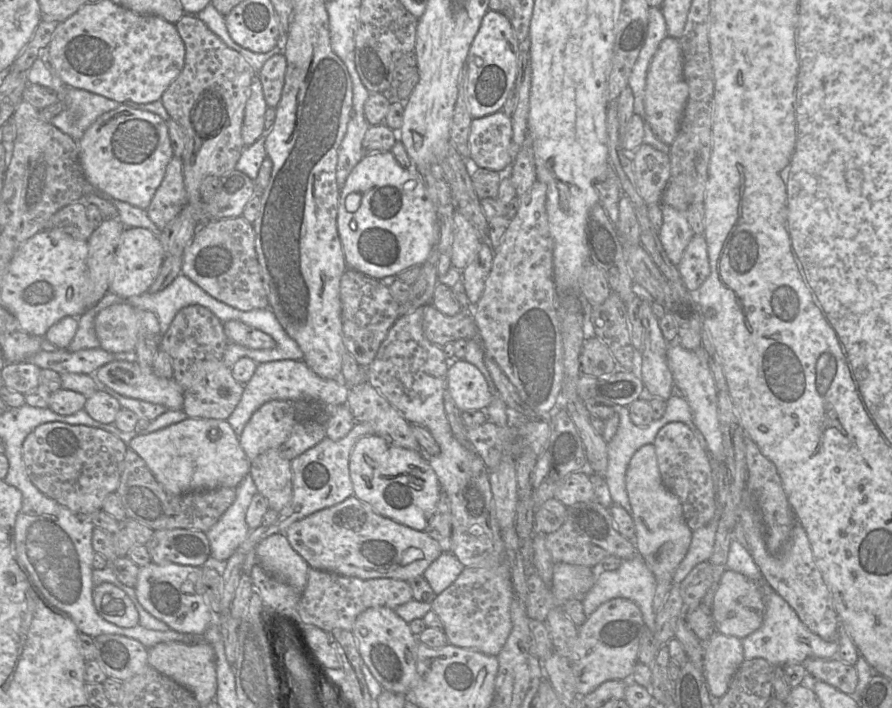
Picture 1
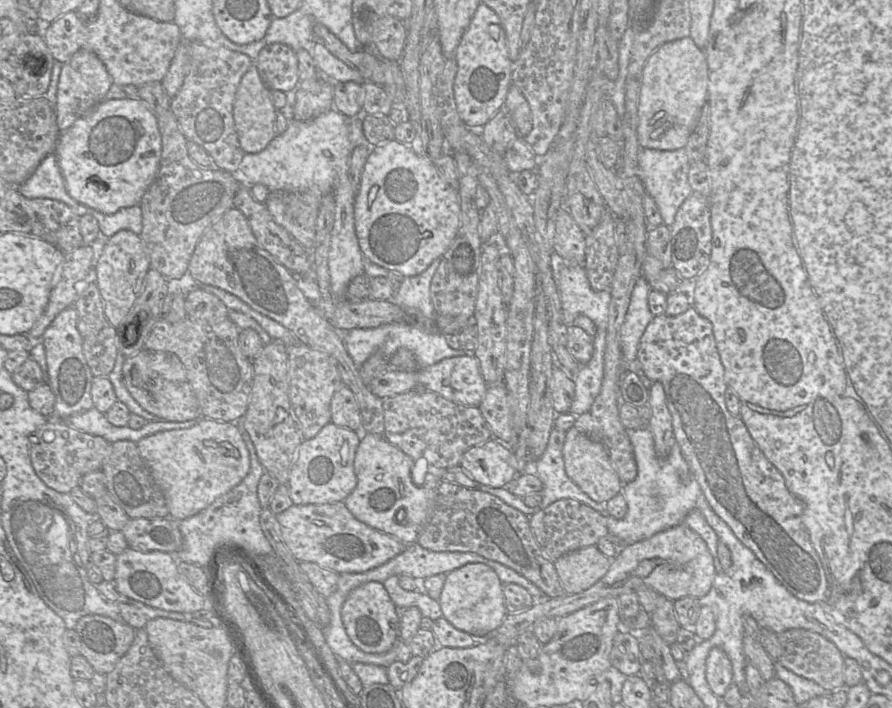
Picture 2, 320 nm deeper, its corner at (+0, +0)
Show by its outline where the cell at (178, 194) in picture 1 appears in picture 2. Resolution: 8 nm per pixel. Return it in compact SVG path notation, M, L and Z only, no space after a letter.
M171 109L156 116L162 139L162 153L157 176L140 203L140 238L150 268L158 271L167 281L172 281L182 279L188 272L195 247L206 230L234 207L233 200L241 179L237 173L218 168L203 168L196 164L188 154L188 140Z

